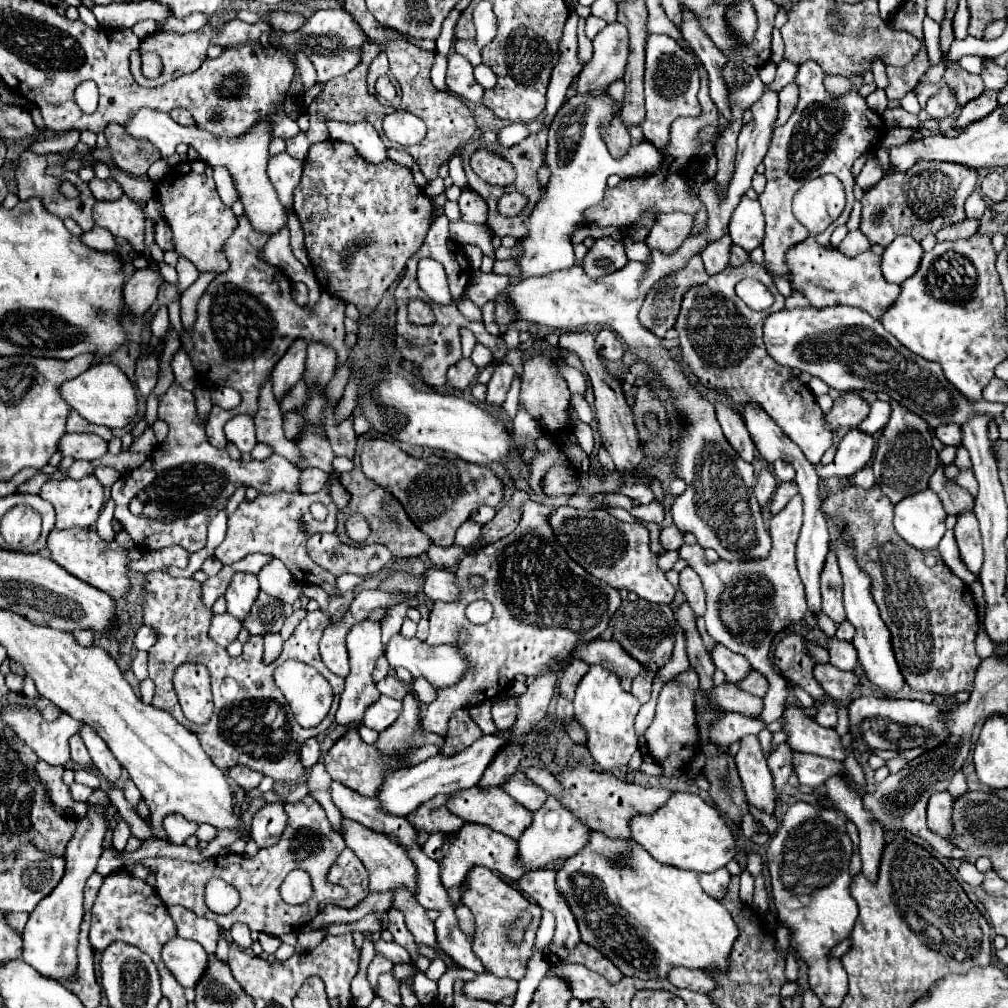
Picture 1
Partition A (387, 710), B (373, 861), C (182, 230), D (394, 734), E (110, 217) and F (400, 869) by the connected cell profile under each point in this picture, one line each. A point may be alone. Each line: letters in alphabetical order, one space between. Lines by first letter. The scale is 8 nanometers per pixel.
A
B F
C
D
E

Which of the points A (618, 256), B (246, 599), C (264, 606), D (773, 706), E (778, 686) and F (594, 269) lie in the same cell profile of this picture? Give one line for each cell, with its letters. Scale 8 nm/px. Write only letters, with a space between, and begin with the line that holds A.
A F
B
C
D E

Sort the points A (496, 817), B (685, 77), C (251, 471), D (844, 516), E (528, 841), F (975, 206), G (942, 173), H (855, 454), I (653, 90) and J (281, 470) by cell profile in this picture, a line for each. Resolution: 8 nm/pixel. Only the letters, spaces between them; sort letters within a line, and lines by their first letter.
A
B I
C J
D
E
F
G
H

